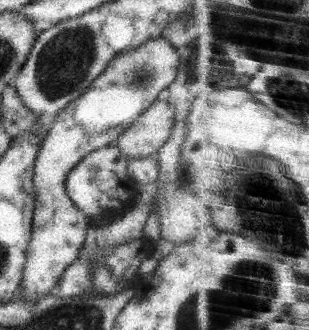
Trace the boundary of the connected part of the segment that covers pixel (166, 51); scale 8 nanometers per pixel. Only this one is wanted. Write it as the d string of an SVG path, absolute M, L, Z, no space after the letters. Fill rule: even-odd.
M164 37L149 39L144 44L131 48L128 52L120 52L115 55L100 77L92 81L90 87L84 90L78 98L72 100L58 114L54 123L48 127L33 166L33 187L35 204L32 219L32 234L26 251L23 277L17 297L21 300L36 300L40 296L50 294L56 286L66 267L77 259L83 247L87 230L91 221L83 210L76 208L67 196L65 180L73 166L82 162L83 158L93 150L110 145L120 137L139 116L156 100L164 97L168 86L176 80L180 70L181 60L185 51L176 49Z

